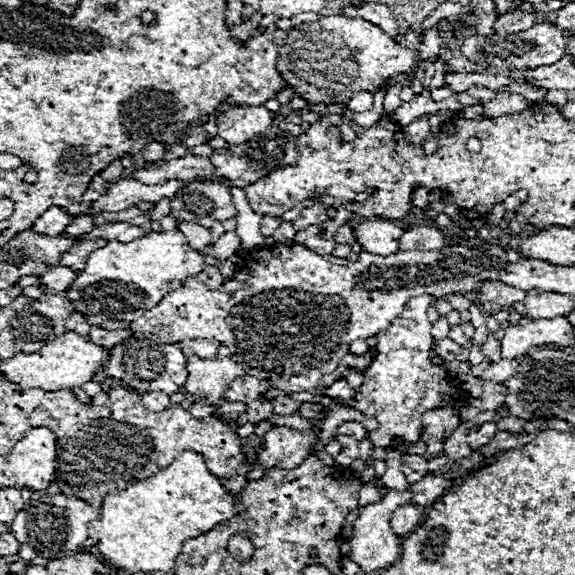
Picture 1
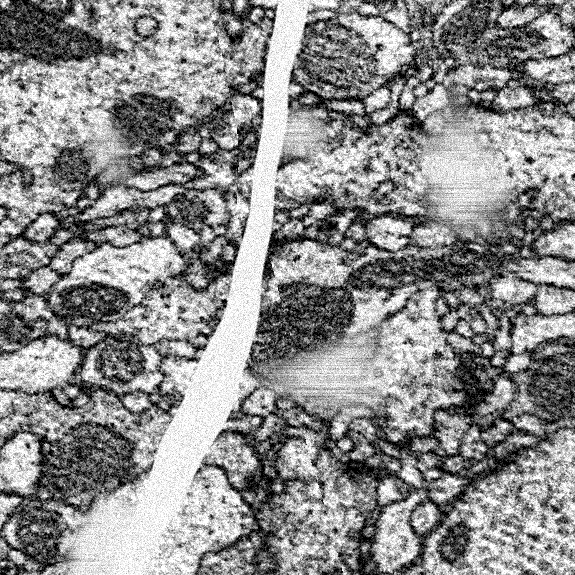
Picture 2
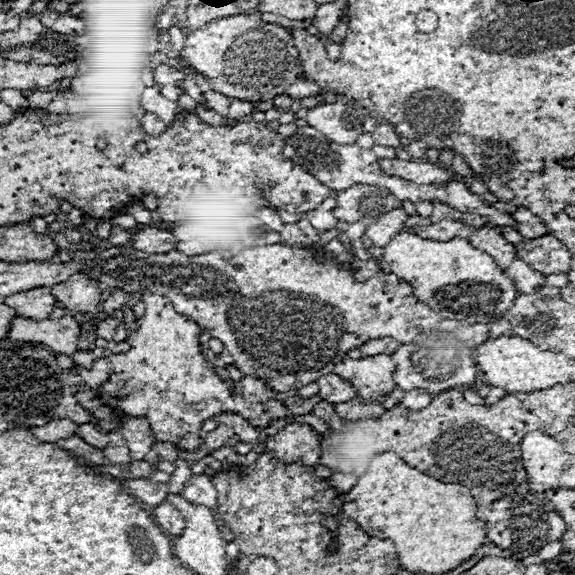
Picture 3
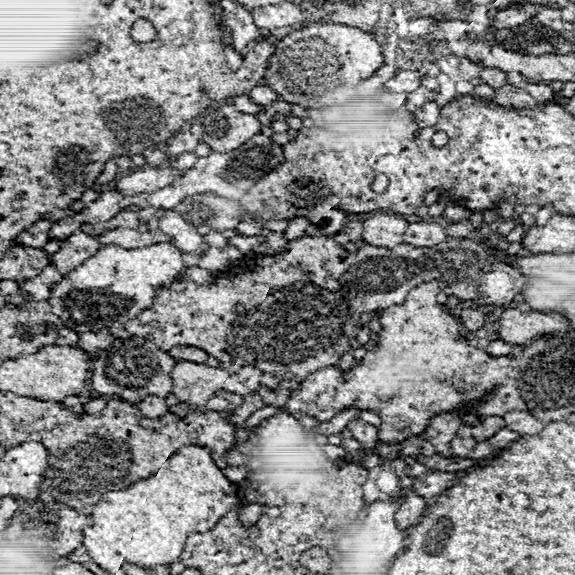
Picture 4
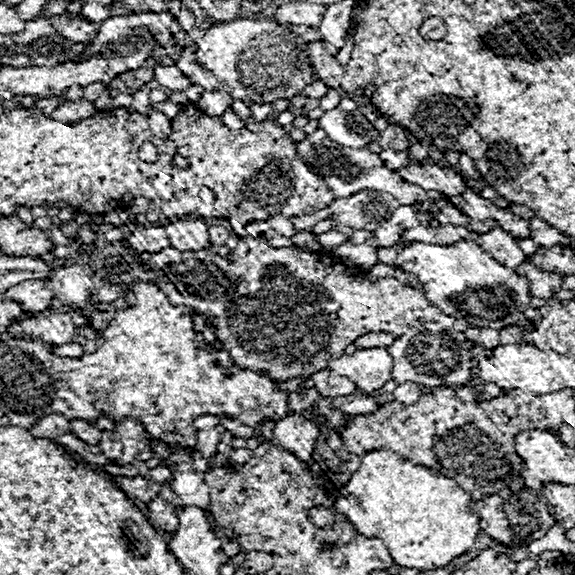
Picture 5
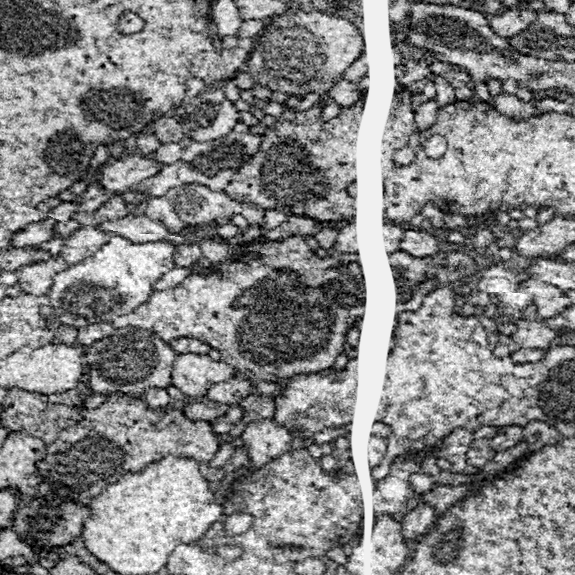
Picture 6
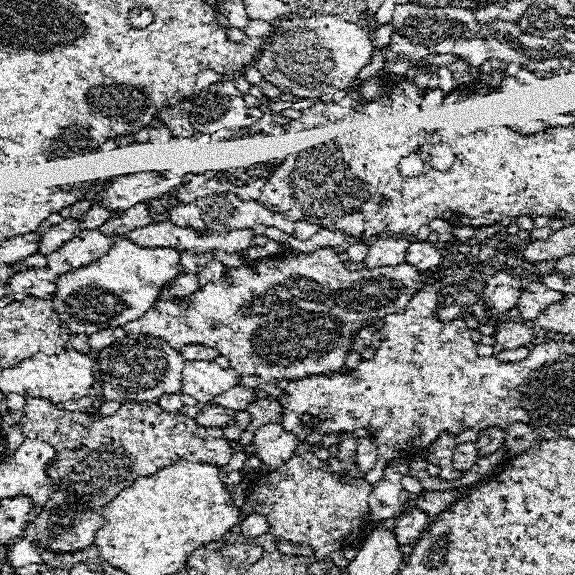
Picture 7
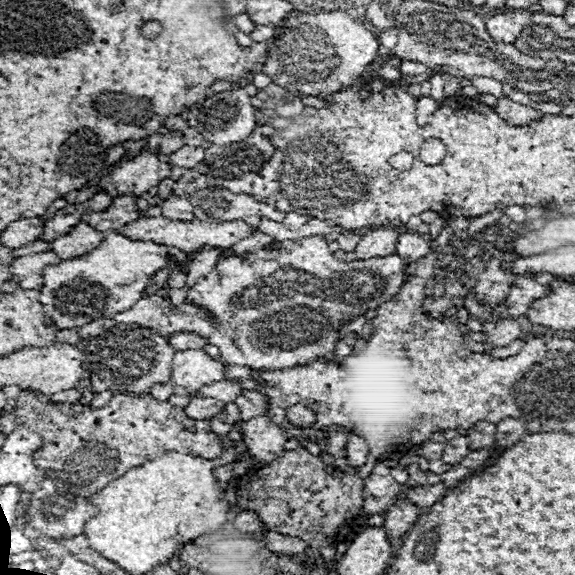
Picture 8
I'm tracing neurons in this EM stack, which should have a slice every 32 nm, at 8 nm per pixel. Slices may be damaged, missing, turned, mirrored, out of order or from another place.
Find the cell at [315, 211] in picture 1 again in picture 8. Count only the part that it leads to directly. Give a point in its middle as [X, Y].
[294, 221]

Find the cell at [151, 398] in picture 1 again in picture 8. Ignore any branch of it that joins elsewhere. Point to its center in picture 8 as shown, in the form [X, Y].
[163, 393]

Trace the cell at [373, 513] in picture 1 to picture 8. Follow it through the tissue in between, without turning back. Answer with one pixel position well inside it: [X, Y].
[368, 555]

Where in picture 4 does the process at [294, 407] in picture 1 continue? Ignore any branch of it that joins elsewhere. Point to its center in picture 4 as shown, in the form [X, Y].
[279, 399]

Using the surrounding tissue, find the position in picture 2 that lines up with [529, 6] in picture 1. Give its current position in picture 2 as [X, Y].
[533, 0]

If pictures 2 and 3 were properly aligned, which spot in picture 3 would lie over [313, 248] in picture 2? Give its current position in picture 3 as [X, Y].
[270, 253]

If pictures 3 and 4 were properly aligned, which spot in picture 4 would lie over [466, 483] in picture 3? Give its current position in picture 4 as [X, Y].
[102, 491]

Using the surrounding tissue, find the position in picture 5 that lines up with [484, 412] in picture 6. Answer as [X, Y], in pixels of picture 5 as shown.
[108, 404]

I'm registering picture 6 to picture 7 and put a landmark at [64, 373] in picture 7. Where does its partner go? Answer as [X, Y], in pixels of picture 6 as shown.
[49, 367]

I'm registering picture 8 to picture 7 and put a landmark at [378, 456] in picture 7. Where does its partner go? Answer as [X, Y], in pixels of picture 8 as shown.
[369, 451]

